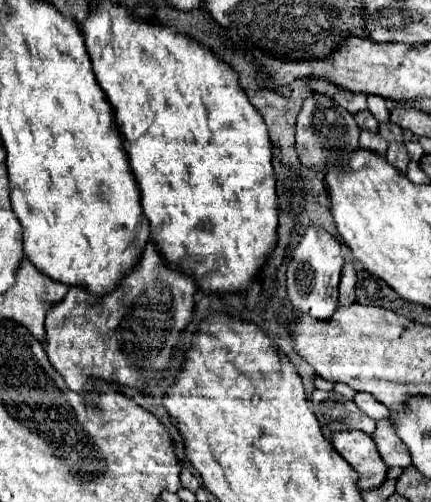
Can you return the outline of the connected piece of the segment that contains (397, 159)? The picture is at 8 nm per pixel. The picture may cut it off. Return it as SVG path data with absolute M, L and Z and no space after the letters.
M390 143L388 147L388 153L386 153L386 161L396 167L400 173L406 173L406 167L408 167L408 153L406 153L406 147L400 145L400 143Z

